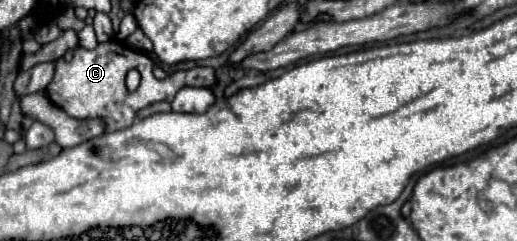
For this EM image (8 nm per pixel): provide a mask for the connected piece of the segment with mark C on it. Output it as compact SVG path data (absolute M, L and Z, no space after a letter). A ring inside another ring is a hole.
M112 39L108 43L100 43L92 51L78 47L70 63L58 59L56 75L46 87L46 95L54 105L64 109L70 117L74 119L102 117L106 121L106 131L118 131L118 129L126 129L128 125L132 125L140 109L156 101L172 101L174 95L186 85L214 87L216 83L218 83L216 71L212 67L194 67L188 71L176 71L168 75L164 81L160 81L152 75L152 61L148 55L132 51L126 45L120 45L120 41ZM130 69L138 69L142 75L140 87L136 91L126 89L126 73Z

